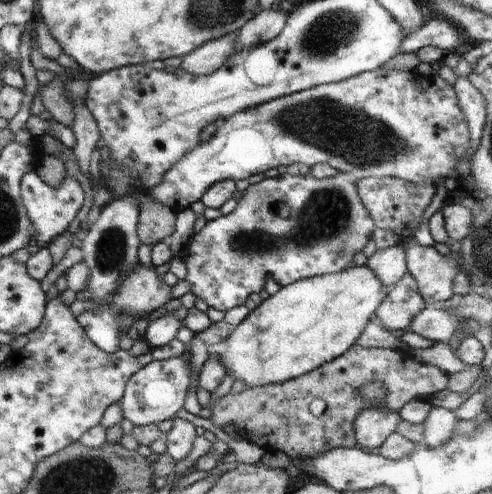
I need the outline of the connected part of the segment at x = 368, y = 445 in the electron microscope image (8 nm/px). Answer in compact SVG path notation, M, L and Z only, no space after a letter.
M383 405L364 409L354 422L357 442L368 452L380 448L402 419L398 411Z

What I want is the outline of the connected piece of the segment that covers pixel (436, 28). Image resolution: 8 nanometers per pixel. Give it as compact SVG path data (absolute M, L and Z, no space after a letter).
M434 16L420 29L408 32L401 52L417 52L425 46L437 46L452 51L469 42L465 34L457 31L457 28L458 26L448 19Z

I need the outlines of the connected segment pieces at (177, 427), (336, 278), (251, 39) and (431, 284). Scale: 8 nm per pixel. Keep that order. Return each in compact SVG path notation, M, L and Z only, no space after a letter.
M174 418L172 428L167 433L163 433L161 438L166 443L165 454L168 454L175 463L188 456L197 437L195 430L196 427L192 422Z
M352 265L352 268L338 273L328 273L296 281L281 287L276 294L264 299L260 306L250 311L241 324L232 327L231 334L222 341L225 344L224 349L220 350L217 346L210 345L207 351L221 358L227 368L227 374L234 374L236 380L242 379L250 387L295 379L348 352L358 340L358 336L362 334L370 316L374 316L374 312L386 298L389 290L385 282L366 265Z
M278 7L260 11L237 32L237 50L273 40L284 29L288 16Z
M406 237L401 242L405 244L407 272L414 277L425 304L446 301L454 295L452 281L456 271L446 256L438 253L434 246L420 245L414 237Z

